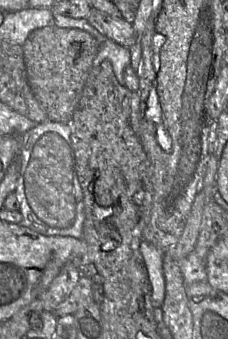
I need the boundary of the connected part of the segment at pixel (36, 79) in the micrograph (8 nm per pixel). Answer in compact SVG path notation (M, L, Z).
M55 25L33 30L22 44L28 83L51 121L70 123L100 48L88 32Z

